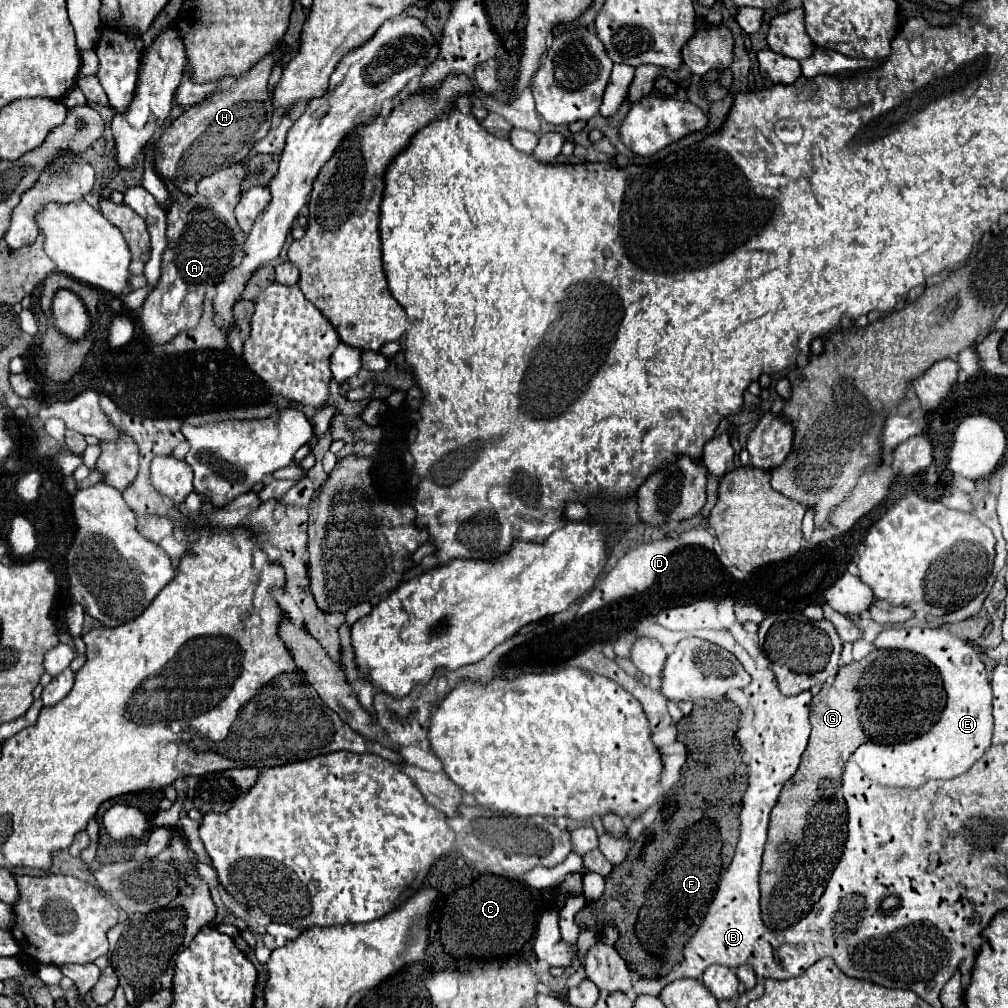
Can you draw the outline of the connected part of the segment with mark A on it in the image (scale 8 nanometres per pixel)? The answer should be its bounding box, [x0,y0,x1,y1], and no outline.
[138,163,246,345]

